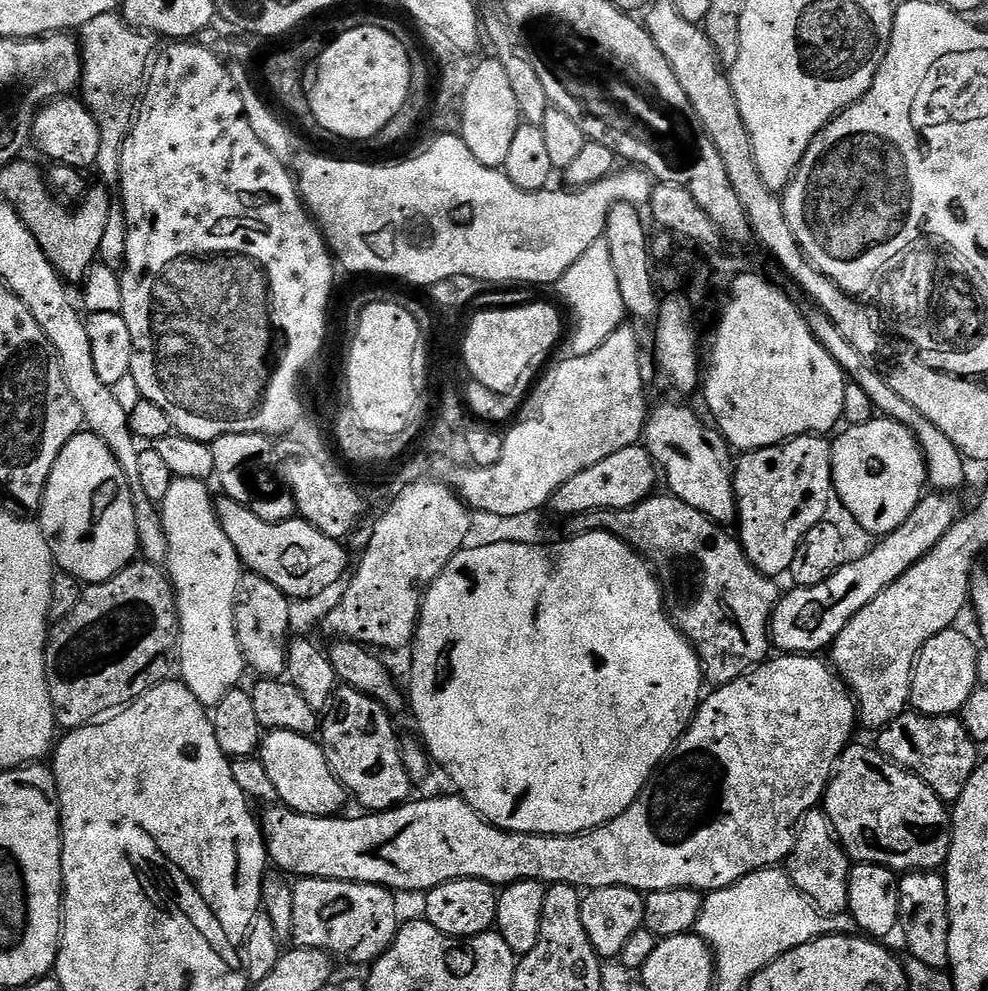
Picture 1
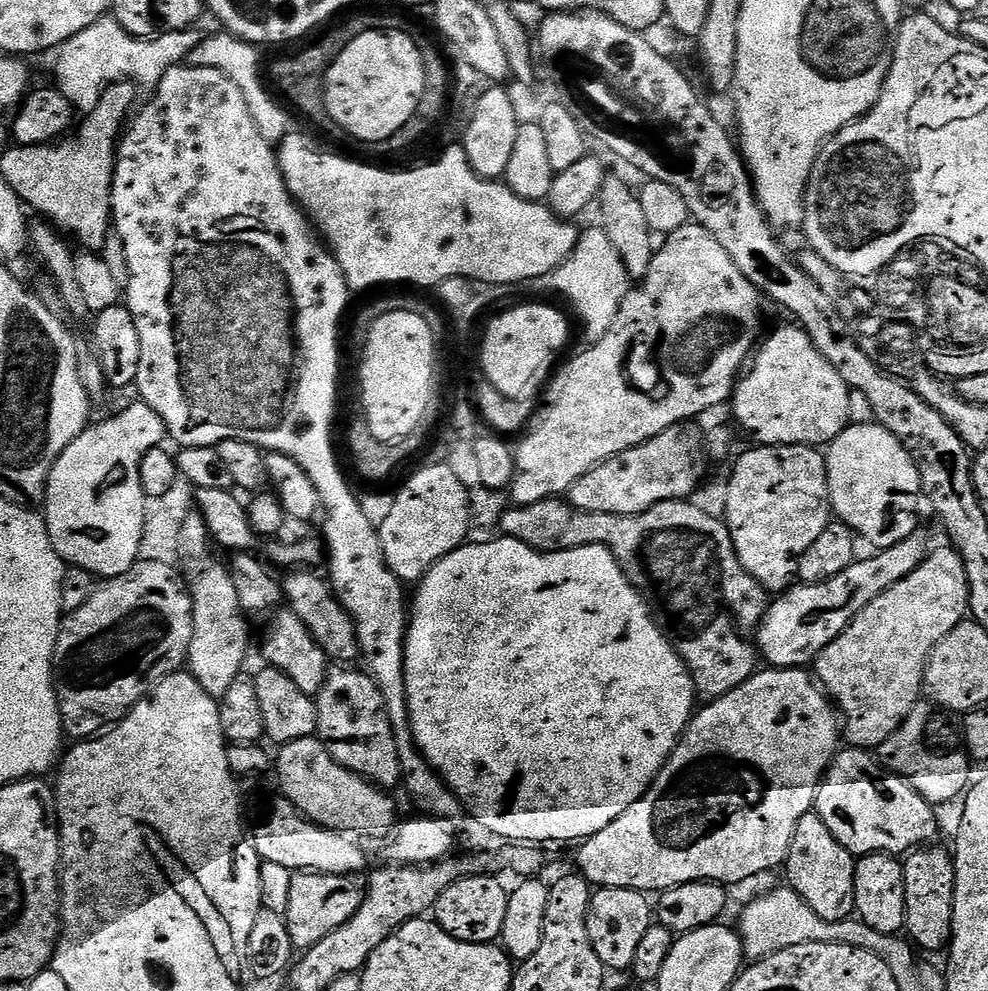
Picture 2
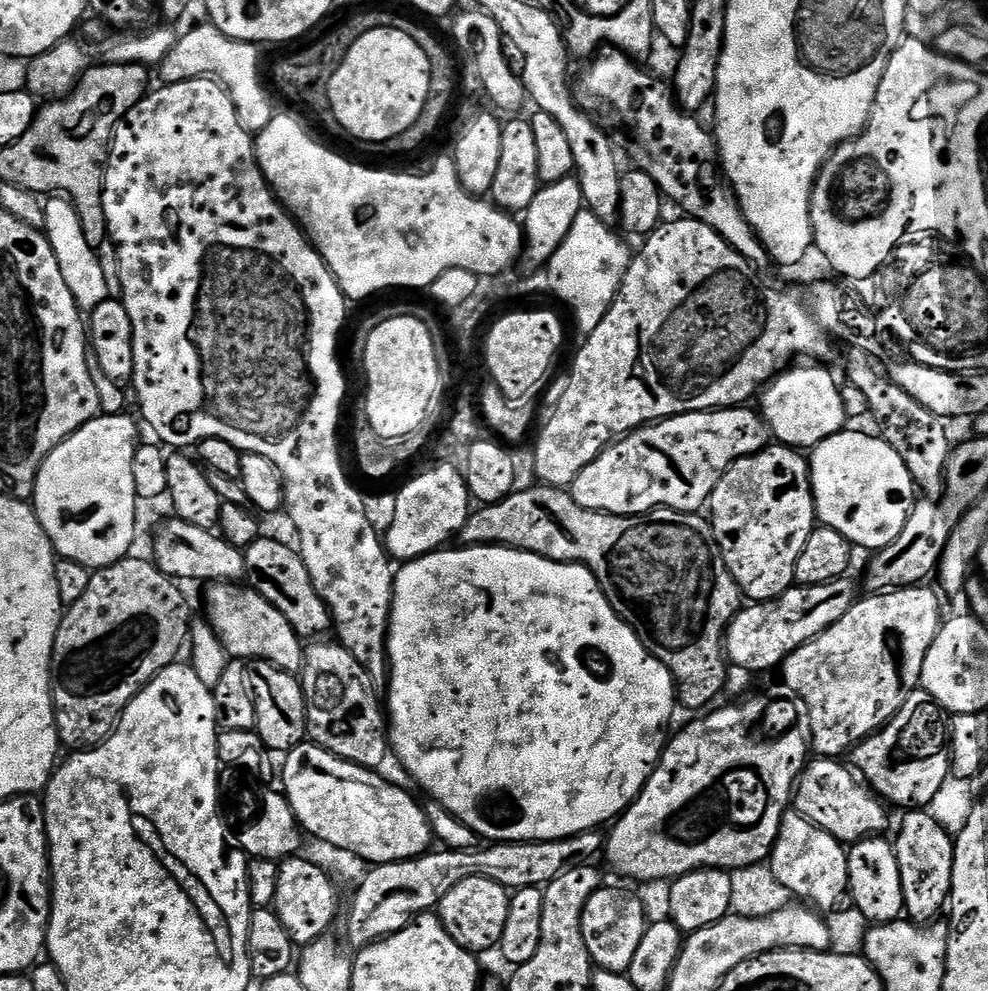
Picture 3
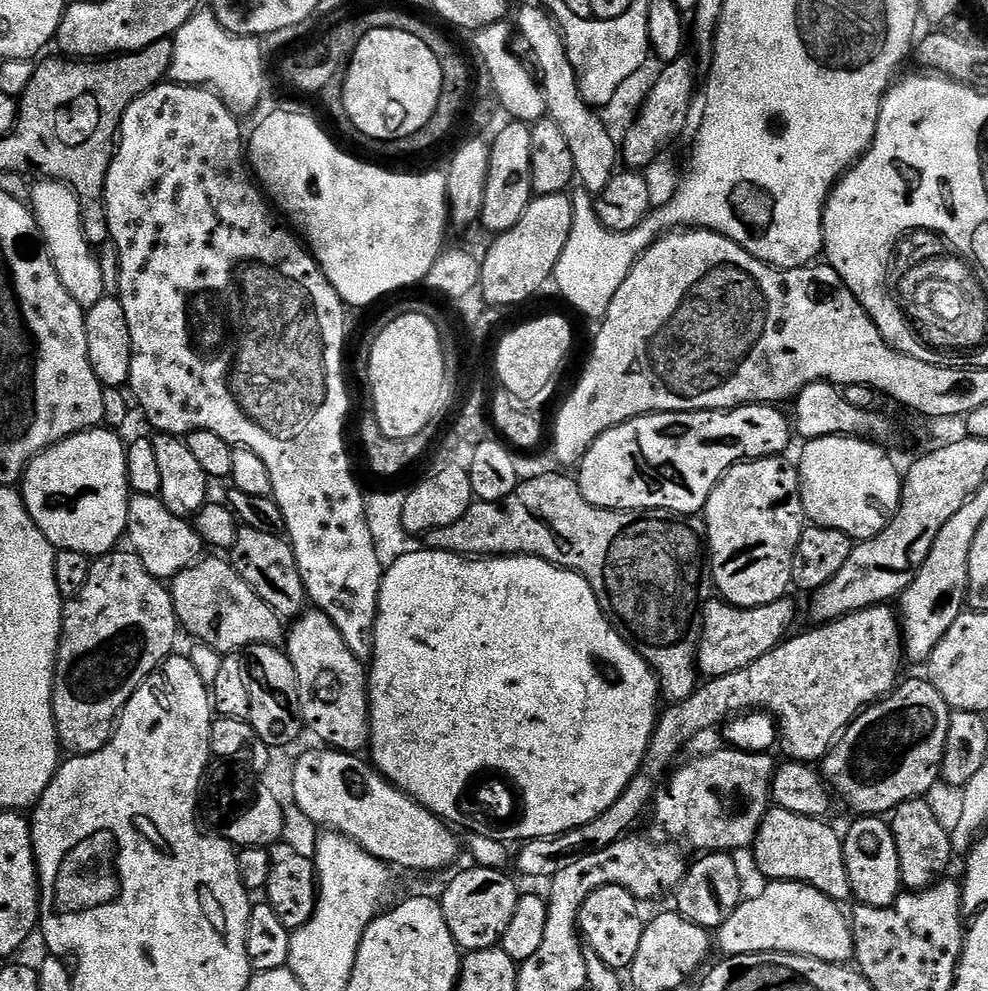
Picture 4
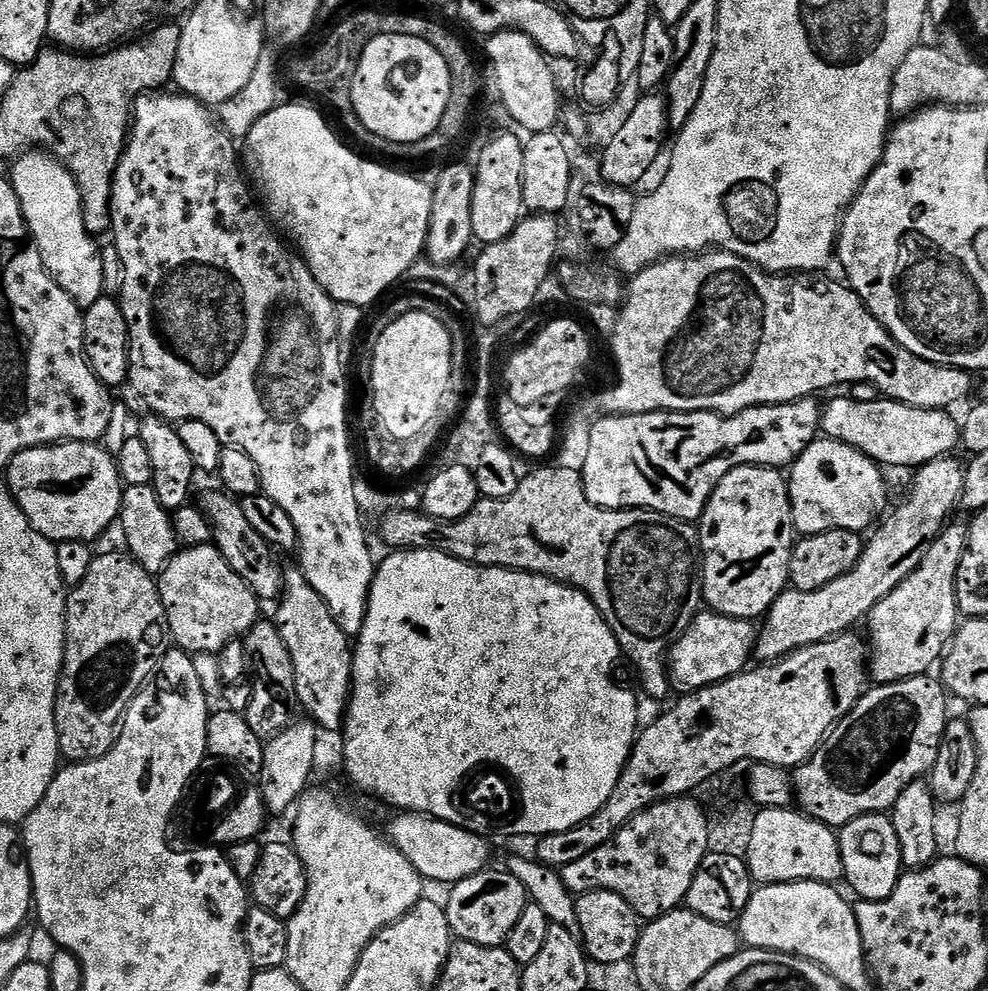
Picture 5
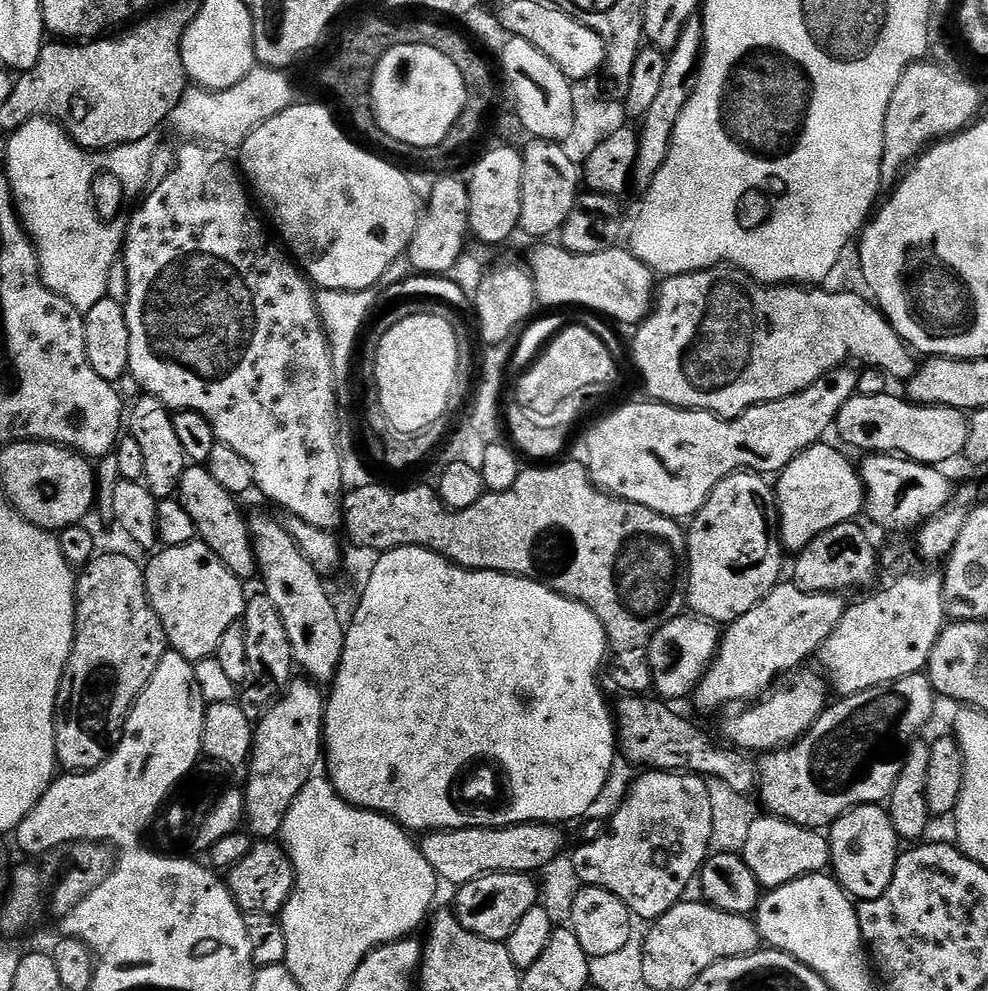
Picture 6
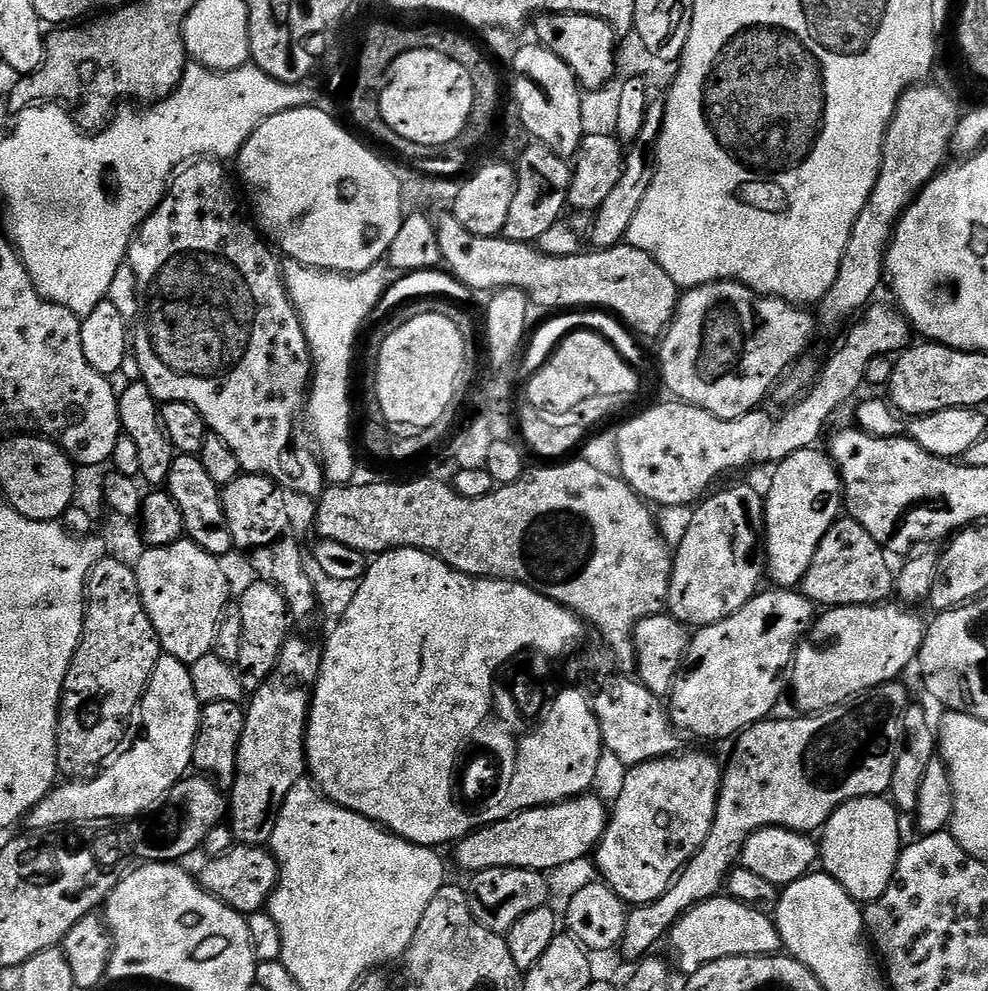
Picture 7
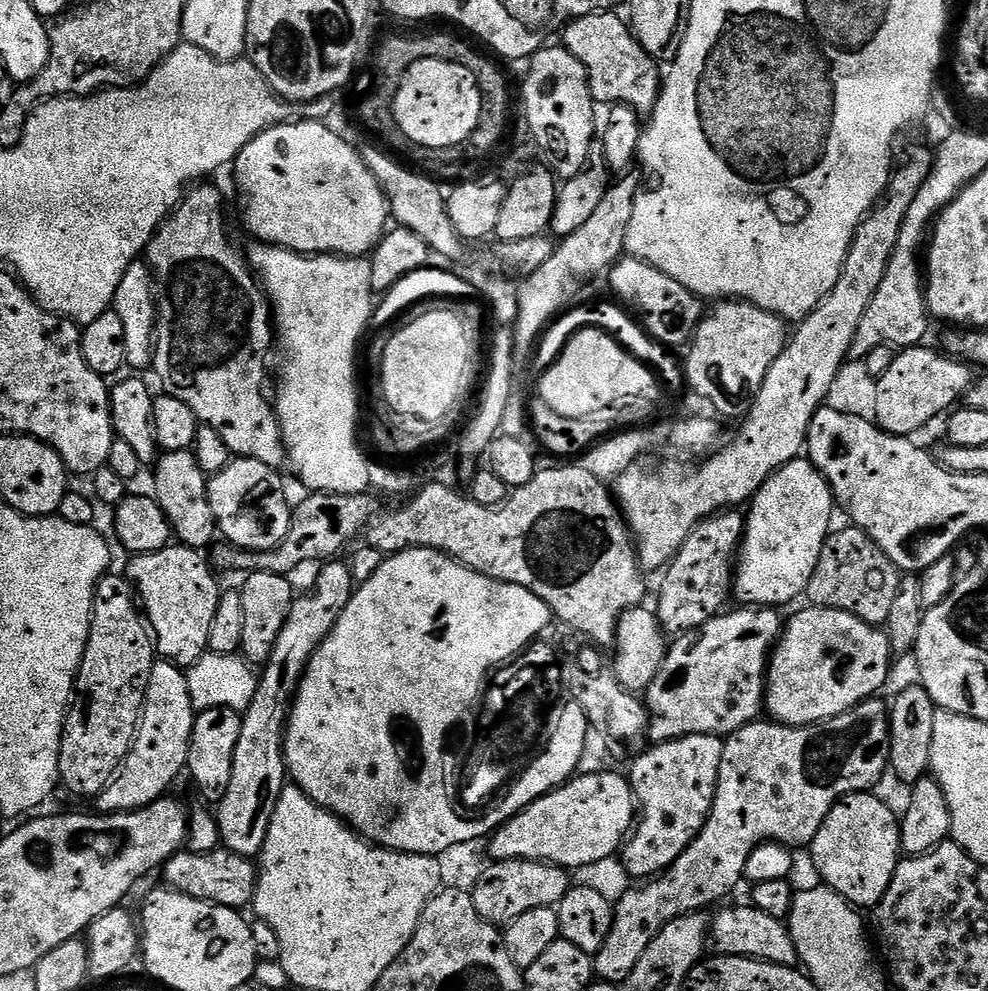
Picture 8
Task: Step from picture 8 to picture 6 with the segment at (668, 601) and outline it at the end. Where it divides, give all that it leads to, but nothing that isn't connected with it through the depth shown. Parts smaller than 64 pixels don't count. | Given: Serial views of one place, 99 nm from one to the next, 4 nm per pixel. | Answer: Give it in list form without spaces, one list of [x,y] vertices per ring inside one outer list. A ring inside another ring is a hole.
[[[747,470],[743,472],[734,472],[731,476],[724,477],[722,482],[718,482],[718,486],[714,486],[714,490],[706,498],[706,502],[696,511],[695,516],[691,517],[690,523],[687,525],[686,535],[688,537],[688,599],[687,607],[699,619],[709,621],[717,626],[727,626],[733,624],[738,618],[742,618],[742,614],[746,614],[750,610],[754,610],[754,606],[758,606],[762,602],[762,598],[766,598],[772,593],[773,588],[781,583],[782,576],[780,571],[784,568],[784,556],[786,557],[786,549],[780,542],[779,531],[772,530],[768,533],[768,524],[772,526],[779,525],[780,510],[776,507],[776,494],[771,483],[767,484],[763,475]]]

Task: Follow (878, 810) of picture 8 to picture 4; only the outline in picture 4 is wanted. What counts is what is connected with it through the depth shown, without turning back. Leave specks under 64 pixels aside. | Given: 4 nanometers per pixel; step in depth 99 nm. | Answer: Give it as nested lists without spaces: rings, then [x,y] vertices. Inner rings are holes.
[[[861,815],[852,824],[852,829],[842,836],[846,870],[850,874],[853,897],[859,903],[875,908],[885,908],[901,895],[900,867],[898,866],[898,846],[894,842],[892,825],[880,816]]]

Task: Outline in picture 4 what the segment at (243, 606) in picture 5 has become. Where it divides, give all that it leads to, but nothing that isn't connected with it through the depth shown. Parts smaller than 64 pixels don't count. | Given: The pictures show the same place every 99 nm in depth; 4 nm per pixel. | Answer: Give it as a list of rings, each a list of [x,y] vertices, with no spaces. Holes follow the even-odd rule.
[[[208,559],[197,560],[186,570],[173,576],[170,581],[170,591],[179,627],[183,631],[185,628],[193,636],[193,641],[209,644],[215,652],[221,654],[236,654],[252,644],[279,645],[282,640],[281,617],[277,616],[273,608],[266,606],[266,602],[262,602],[262,598],[258,598],[258,594],[232,569],[231,563],[227,559]]]

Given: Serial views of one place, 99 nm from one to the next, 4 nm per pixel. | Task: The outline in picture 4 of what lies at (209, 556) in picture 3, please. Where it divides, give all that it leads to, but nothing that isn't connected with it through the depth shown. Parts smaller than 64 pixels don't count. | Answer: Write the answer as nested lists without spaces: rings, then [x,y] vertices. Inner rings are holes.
[[[133,495],[128,501],[128,530],[126,540],[131,551],[150,570],[156,580],[171,581],[182,570],[196,563],[205,555],[206,545],[196,532],[195,523],[189,522],[183,516],[170,514],[159,496]]]

